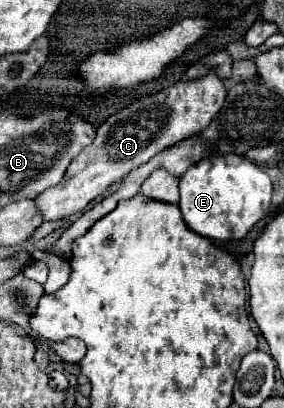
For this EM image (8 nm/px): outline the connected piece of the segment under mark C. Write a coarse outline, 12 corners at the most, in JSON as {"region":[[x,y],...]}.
{"region":[[211,70],[139,98],[99,126],[45,222],[81,212],[127,172],[201,132],[227,88]]}

